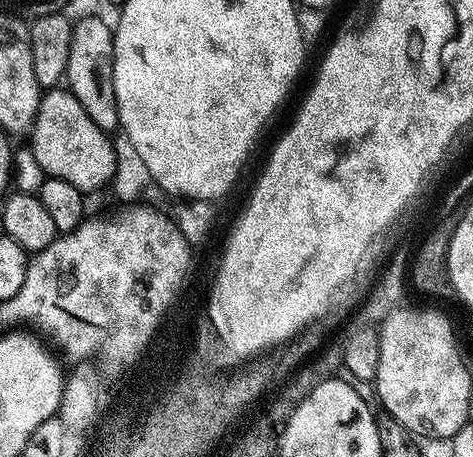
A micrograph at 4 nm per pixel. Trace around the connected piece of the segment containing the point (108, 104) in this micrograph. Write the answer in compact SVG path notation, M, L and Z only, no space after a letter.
M80 16L75 19L72 27L72 44L70 60L66 75L67 89L86 108L86 116L98 124L105 132L115 131L120 125L118 104L114 92L114 76L112 75L112 39L114 30L103 18Z

